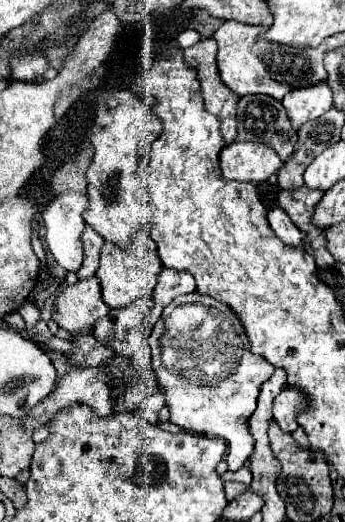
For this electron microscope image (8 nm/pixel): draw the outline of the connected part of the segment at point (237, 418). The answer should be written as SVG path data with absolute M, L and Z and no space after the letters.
M215 301L215 307L203 307L201 303L189 303L189 307L191 311L197 309L197 313L189 311L189 333L183 333L183 343L177 343L177 361L165 361L171 363L165 365L165 371L163 365L161 367L153 365L153 369L163 389L165 403L171 413L171 421L181 425L189 433L203 433L205 437L225 439L229 443L227 469L237 471L245 465L245 461L253 453L253 437L249 435L249 417L257 407L261 385L273 375L273 367L261 355L253 355L247 349L247 337L243 325L237 321L237 317L227 305Z

